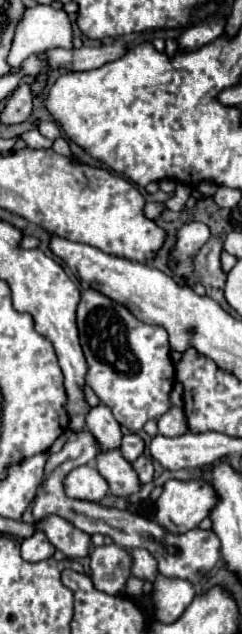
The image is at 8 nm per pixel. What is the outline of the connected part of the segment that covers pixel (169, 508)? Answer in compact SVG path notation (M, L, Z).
M207 480L165 482L163 494L157 500L157 522L171 532L187 532L199 526L199 522L209 516L209 510L213 510L213 506L217 506L217 492L213 490L211 482Z

